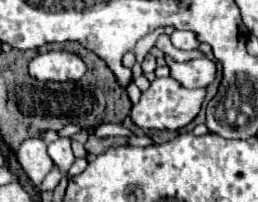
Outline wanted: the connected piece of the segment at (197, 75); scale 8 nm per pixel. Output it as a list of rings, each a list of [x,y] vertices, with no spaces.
[[[168,55],[164,56],[167,66],[171,68],[171,78],[175,78],[185,88],[205,88],[215,76],[215,62],[207,58],[175,62]]]

